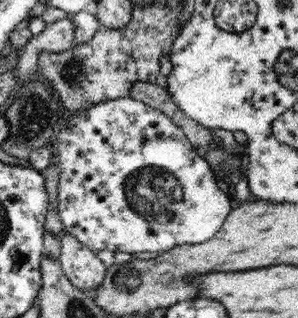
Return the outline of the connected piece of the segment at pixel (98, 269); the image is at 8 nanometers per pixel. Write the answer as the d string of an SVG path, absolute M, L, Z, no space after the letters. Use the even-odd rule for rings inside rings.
M64 232L59 239L61 242L59 261L72 285L85 292L97 289L104 280L107 267L96 252L83 245L70 233Z

